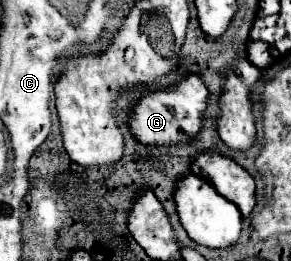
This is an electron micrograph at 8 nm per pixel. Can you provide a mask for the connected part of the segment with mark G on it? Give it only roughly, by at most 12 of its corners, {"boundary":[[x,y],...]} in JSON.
{"boundary":[[196,74],[152,90],[130,110],[142,144],[196,138],[208,88]]}

